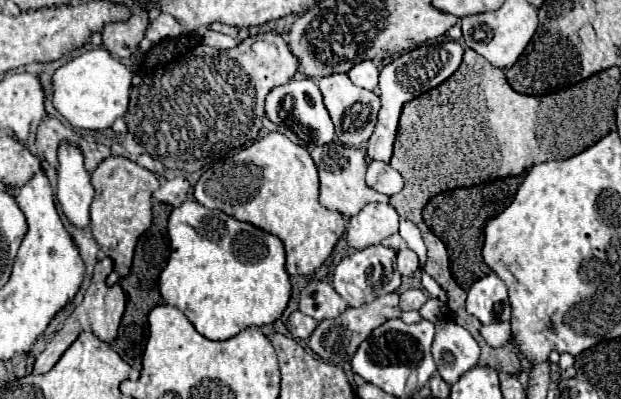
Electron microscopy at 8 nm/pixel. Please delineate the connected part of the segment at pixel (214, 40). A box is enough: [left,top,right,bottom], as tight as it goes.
[202,30,238,50]

